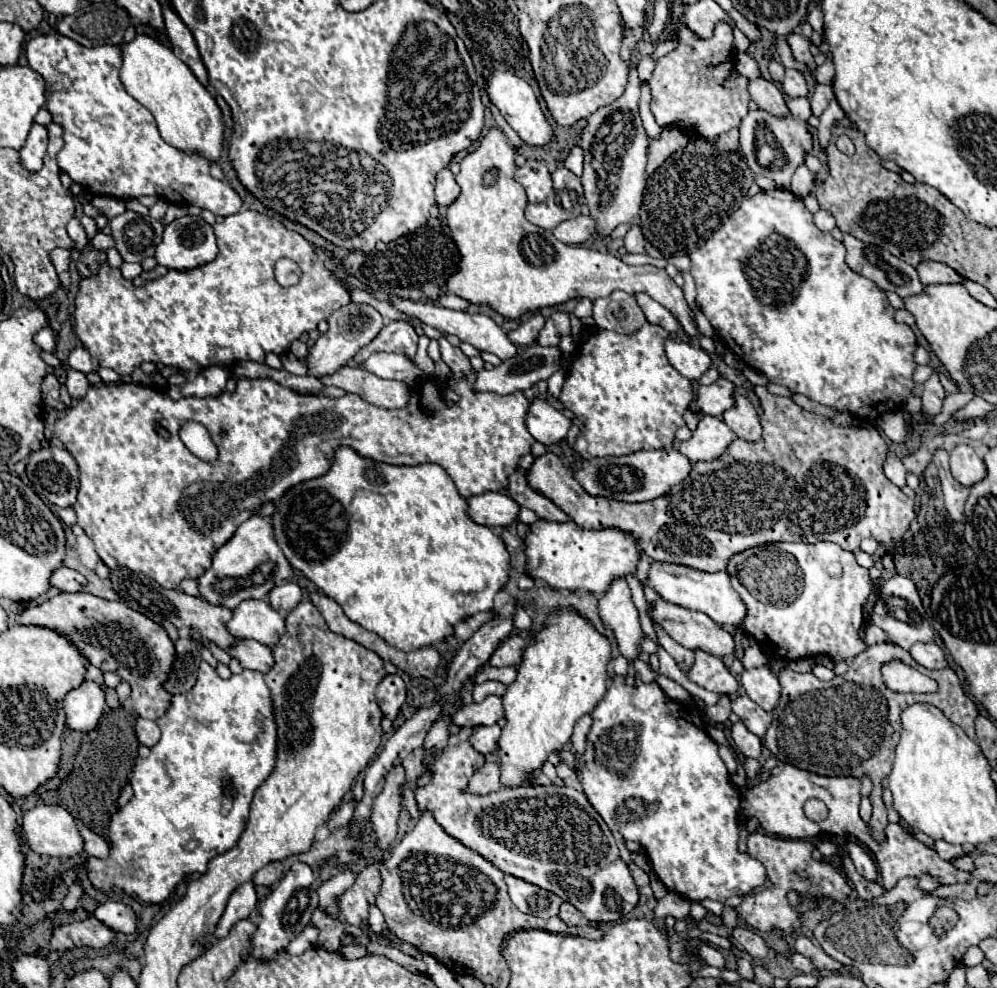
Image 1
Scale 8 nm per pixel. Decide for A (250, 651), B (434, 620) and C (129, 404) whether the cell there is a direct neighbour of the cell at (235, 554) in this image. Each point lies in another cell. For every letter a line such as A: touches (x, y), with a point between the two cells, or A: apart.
A: apart
B: touches (278, 545)
C: touches (224, 543)

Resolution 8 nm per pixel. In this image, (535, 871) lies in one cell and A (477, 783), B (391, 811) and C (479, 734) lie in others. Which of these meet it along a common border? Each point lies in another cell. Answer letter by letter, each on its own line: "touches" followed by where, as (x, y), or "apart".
A: touches (469, 779)
B: touches (405, 773)
C: touches (471, 744)

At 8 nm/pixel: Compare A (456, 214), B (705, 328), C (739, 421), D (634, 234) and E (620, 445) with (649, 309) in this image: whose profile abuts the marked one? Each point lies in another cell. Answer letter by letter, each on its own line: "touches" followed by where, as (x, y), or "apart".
A: touches (662, 305)
B: apart
C: apart
D: apart
E: touches (661, 327)

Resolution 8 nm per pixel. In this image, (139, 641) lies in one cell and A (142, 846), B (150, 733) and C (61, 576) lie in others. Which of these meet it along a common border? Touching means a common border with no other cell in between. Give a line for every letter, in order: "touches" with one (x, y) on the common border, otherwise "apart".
A: touches (166, 709)
B: touches (147, 717)
C: touches (70, 592)

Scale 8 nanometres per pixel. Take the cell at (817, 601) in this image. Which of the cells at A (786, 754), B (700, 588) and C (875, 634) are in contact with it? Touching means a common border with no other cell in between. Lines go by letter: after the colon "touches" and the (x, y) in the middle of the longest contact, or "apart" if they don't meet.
A: touches (858, 654)
B: touches (738, 595)
C: touches (861, 635)

